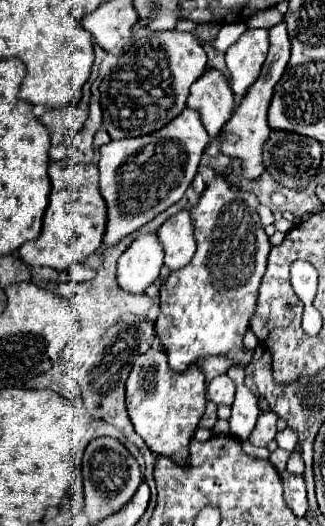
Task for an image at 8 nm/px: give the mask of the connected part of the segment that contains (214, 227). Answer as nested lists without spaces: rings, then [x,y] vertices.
[[[216,175],[212,185],[208,185],[198,201],[198,205],[192,211],[194,223],[196,223],[196,243],[198,249],[192,257],[192,261],[178,271],[172,271],[170,277],[160,287],[160,315],[156,319],[156,337],[160,339],[168,363],[174,371],[182,373],[190,365],[202,361],[210,355],[222,355],[226,359],[232,359],[234,365],[246,367],[250,365],[254,351],[244,349],[244,335],[250,325],[250,317],[256,309],[258,299],[258,287],[266,269],[268,253],[272,249],[268,235],[264,233],[264,227],[260,223],[260,217],[256,213],[258,199],[254,195],[242,195],[240,191],[232,191],[230,183],[222,179],[222,175]]]

